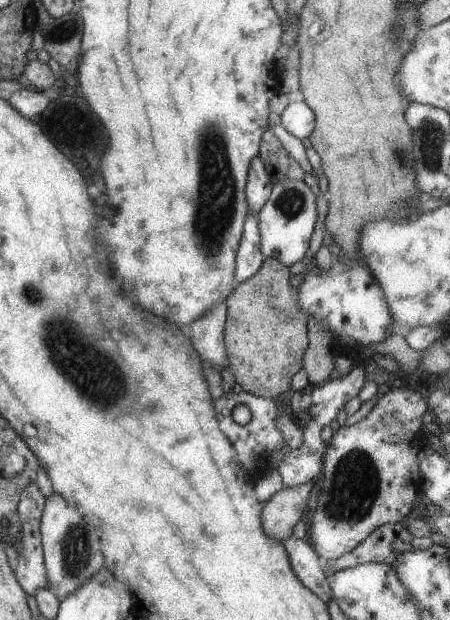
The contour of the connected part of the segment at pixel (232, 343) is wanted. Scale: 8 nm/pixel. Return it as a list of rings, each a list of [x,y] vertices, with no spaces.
[[[264,258],[259,270],[233,288],[225,299],[226,361],[240,389],[264,399],[276,398],[290,389],[291,377],[301,368],[307,348],[307,316],[295,302],[297,290],[289,284],[289,278],[287,266],[276,258]]]

